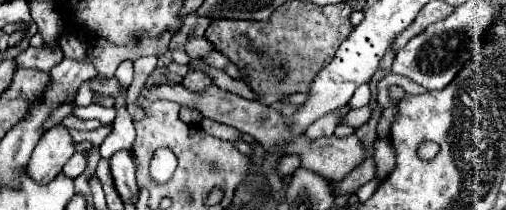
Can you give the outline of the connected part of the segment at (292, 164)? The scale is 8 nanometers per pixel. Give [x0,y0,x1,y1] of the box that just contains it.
[279,155,299,177]

